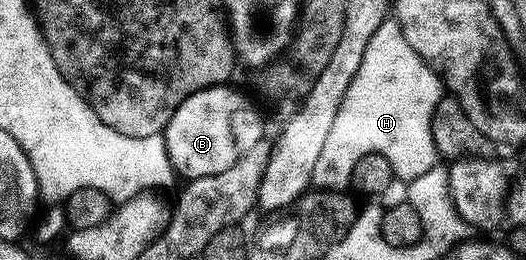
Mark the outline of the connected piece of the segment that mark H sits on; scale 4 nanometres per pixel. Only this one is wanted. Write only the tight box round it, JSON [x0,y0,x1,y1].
[313,20,443,188]

